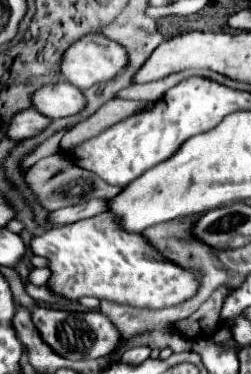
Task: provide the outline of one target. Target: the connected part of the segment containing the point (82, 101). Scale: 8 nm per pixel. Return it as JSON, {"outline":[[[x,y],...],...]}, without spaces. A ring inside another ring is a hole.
{"outline":[[[60,82],[54,86],[42,86],[40,92],[34,94],[32,104],[48,118],[68,118],[80,114],[86,108],[86,96],[80,88]]]}

